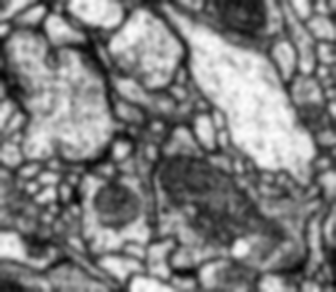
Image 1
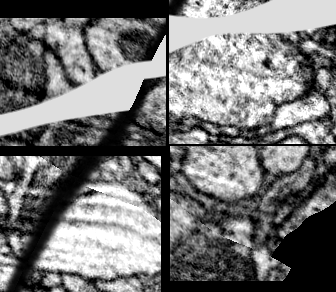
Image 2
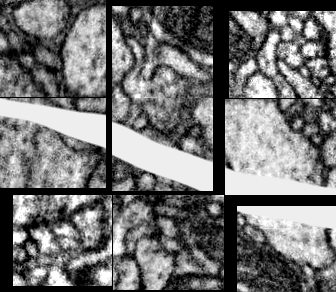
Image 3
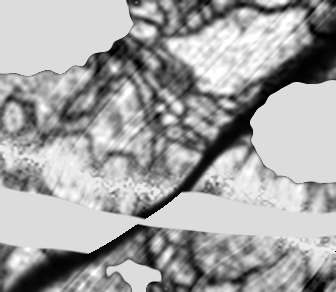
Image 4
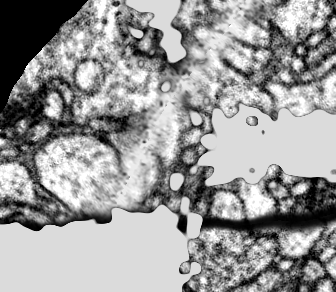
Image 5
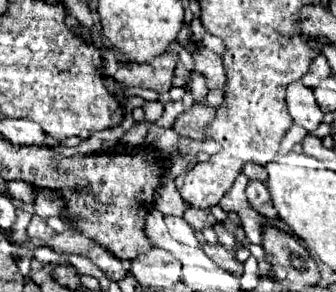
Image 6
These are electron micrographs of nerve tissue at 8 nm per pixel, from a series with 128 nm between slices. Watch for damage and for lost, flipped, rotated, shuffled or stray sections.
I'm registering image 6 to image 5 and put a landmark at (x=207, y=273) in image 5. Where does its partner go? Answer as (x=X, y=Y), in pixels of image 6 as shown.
(x=76, y=209)

